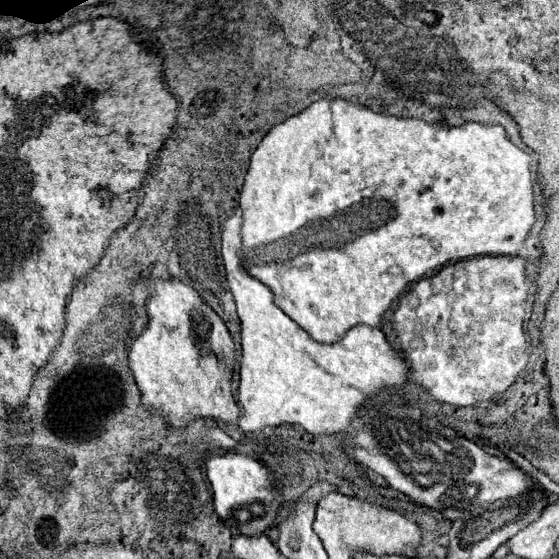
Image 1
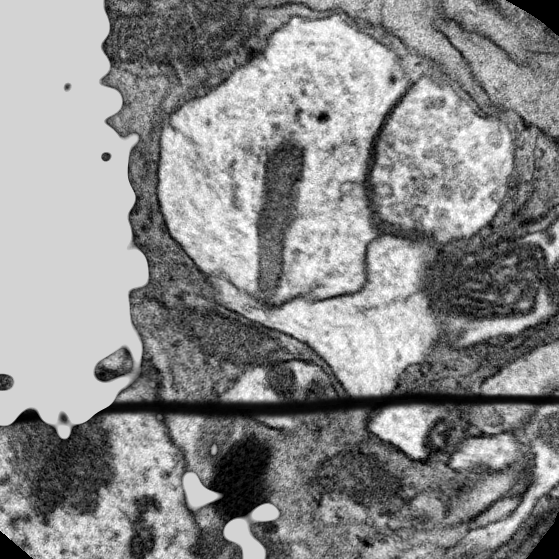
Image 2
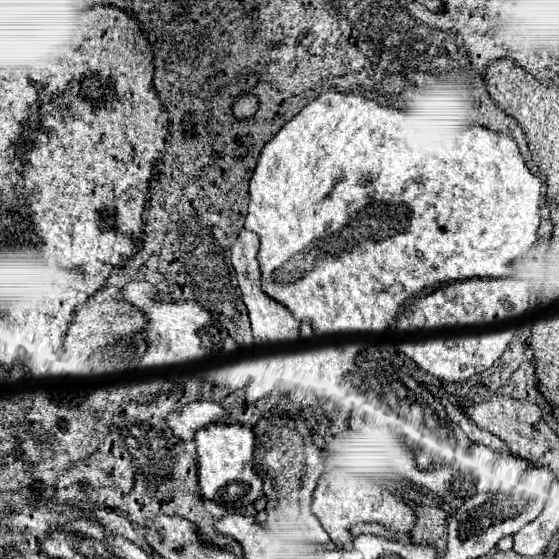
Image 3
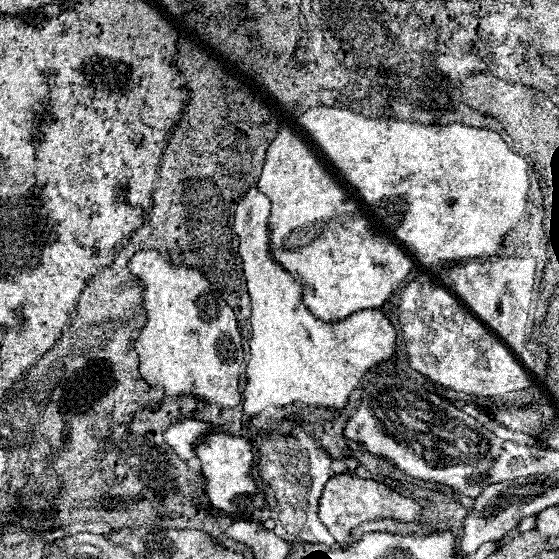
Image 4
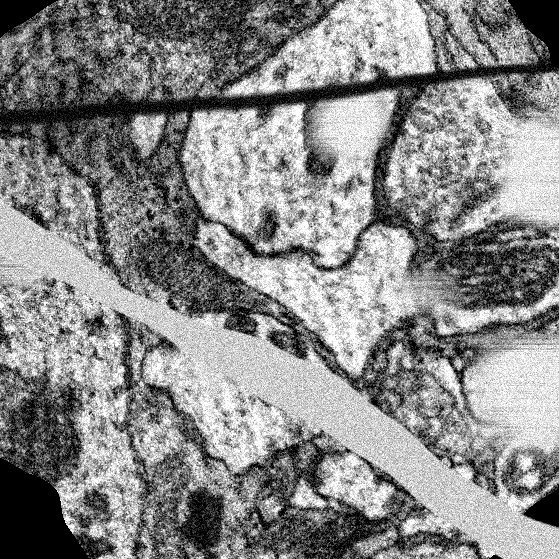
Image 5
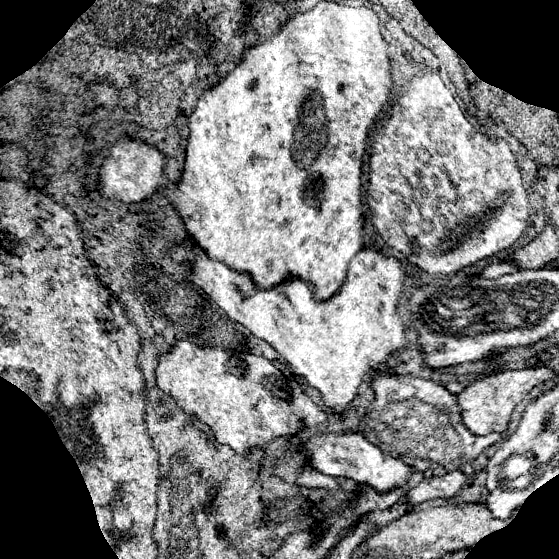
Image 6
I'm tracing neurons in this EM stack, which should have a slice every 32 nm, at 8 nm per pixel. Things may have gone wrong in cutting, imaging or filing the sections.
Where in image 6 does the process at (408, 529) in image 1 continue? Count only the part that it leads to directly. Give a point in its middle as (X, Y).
(490, 401)

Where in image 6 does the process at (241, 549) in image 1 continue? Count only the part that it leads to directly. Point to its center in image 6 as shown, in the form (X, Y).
(450, 486)

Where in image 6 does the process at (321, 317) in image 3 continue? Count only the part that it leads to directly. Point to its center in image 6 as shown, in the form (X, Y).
(261, 186)

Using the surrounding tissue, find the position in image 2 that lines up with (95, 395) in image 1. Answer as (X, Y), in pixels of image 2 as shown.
(245, 466)

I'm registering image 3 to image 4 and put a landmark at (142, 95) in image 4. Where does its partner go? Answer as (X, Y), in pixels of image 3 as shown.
(126, 115)

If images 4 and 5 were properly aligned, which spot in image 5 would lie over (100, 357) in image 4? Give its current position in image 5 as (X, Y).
(192, 487)

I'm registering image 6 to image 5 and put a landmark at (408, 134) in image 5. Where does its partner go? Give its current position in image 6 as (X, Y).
(384, 164)

